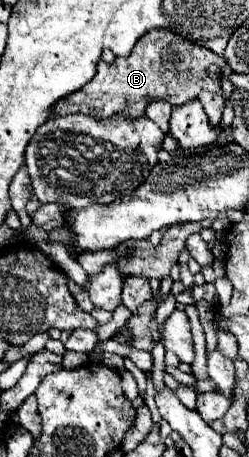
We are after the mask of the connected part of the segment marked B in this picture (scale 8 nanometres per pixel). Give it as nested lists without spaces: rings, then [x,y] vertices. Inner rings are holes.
[[[150,30],[138,38],[134,50],[128,58],[116,58],[112,64],[98,62],[96,76],[76,90],[74,94],[62,98],[54,106],[54,116],[68,114],[88,114],[96,118],[110,118],[112,114],[126,114],[128,118],[144,116],[150,100],[168,100],[172,106],[182,106],[194,100],[202,90],[220,92],[220,74],[224,70],[224,60],[198,46],[190,40],[182,40],[168,30]]]

